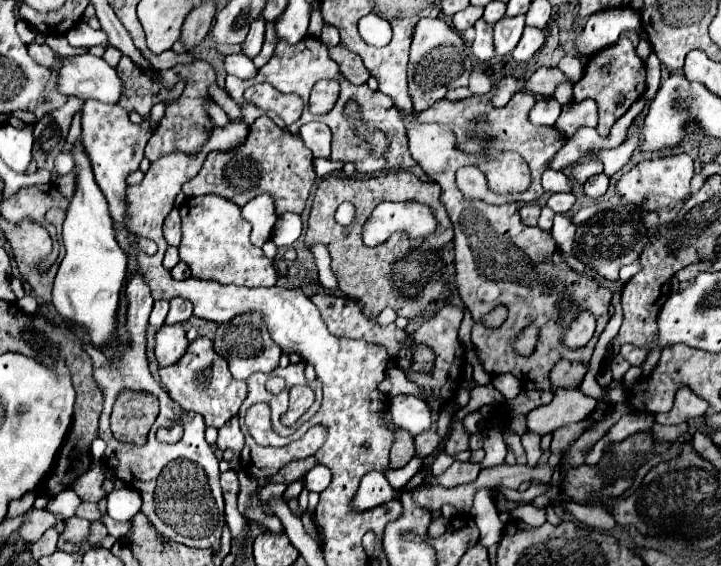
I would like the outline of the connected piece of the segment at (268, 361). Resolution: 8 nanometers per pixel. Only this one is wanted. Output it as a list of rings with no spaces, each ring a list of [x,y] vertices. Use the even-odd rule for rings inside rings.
[[[238,314],[236,318],[232,318],[232,322],[218,324],[214,350],[228,360],[228,368],[236,380],[246,380],[254,372],[272,372],[282,356],[282,348],[270,338],[262,314]]]

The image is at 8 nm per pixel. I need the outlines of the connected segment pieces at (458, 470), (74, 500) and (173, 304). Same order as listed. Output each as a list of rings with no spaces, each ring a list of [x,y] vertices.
[[[454,462],[446,472],[440,476],[430,476],[428,486],[444,486],[444,488],[454,488],[460,484],[474,482],[478,478],[480,464],[470,464],[470,462]]]
[[[62,490],[62,492],[48,504],[46,510],[50,510],[52,514],[60,514],[60,516],[64,516],[64,518],[70,518],[70,516],[74,516],[74,512],[76,512],[76,508],[78,508],[80,502],[82,502],[82,500],[76,496],[76,492],[72,492],[72,490]]]
[[[172,298],[170,300],[170,312],[166,316],[164,324],[182,324],[192,316],[192,302],[184,298]]]

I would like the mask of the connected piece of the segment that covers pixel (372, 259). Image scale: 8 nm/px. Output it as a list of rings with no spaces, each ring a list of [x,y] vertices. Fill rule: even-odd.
[[[398,170],[398,172],[388,172],[388,174],[380,174],[374,178],[342,178],[342,176],[326,176],[312,200],[312,210],[310,210],[310,218],[308,218],[308,232],[306,232],[306,246],[312,244],[326,244],[331,257],[331,270],[338,280],[338,290],[342,290],[348,298],[360,302],[364,306],[364,310],[370,316],[378,316],[386,306],[394,308],[398,316],[404,318],[416,318],[422,314],[422,310],[438,300],[438,298],[446,298],[448,290],[446,284],[442,282],[442,274],[436,274],[436,278],[432,282],[428,282],[428,286],[422,290],[420,298],[416,300],[404,300],[394,288],[392,288],[392,276],[390,276],[390,268],[398,258],[404,258],[408,254],[408,250],[412,248],[412,240],[400,240],[404,246],[402,248],[394,248],[390,242],[376,246],[376,248],[368,248],[362,242],[362,224],[366,222],[366,218],[370,216],[372,208],[378,206],[382,200],[416,200],[422,202],[426,206],[432,208],[438,228],[436,234],[430,236],[430,250],[438,250],[442,246],[446,246],[448,242],[452,242],[454,232],[452,232],[452,222],[446,214],[444,204],[440,202],[440,186],[434,182],[422,182],[418,180],[414,174],[406,172],[406,170]],[[342,202],[352,202],[356,208],[356,216],[354,222],[350,226],[340,226],[334,220],[334,212]]]

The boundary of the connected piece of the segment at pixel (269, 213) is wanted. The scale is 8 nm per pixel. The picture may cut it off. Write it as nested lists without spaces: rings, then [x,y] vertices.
[[[260,194],[252,198],[246,206],[242,206],[242,216],[252,224],[252,244],[262,246],[272,236],[272,228],[278,218],[274,198],[270,194]]]

